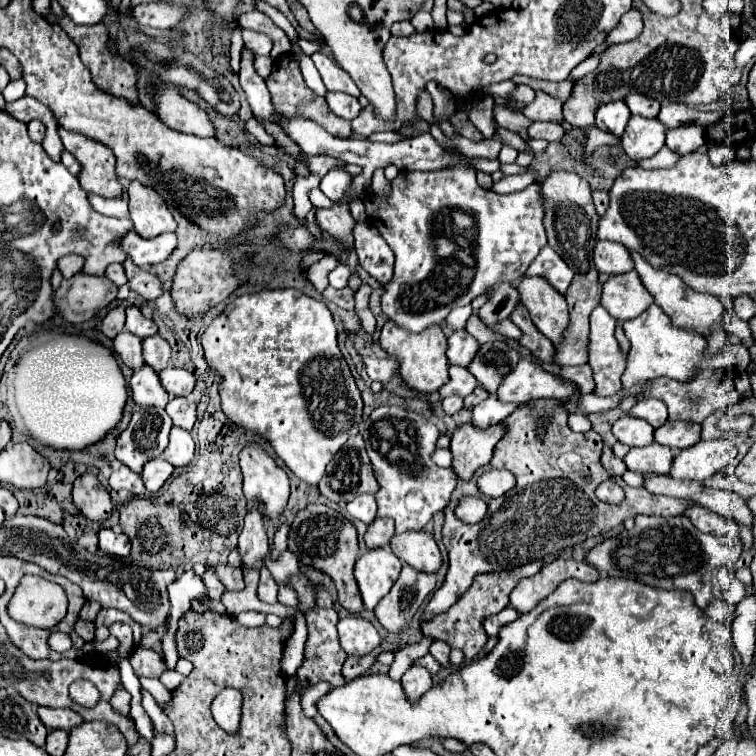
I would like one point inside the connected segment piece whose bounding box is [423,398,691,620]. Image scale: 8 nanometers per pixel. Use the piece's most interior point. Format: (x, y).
(550, 509)

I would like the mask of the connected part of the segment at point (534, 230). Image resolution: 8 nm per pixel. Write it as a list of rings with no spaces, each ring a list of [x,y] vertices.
[[[455,166],[455,168],[447,168],[447,170],[433,170],[433,172],[399,172],[397,178],[391,182],[391,188],[393,188],[391,198],[383,200],[383,198],[371,196],[369,200],[365,200],[365,206],[367,206],[369,220],[377,226],[377,230],[381,232],[381,236],[387,240],[387,244],[391,246],[391,250],[395,254],[395,274],[393,274],[393,280],[389,282],[389,286],[385,288],[385,292],[383,292],[381,308],[387,314],[389,320],[393,320],[397,326],[407,328],[411,332],[423,332],[425,328],[429,328],[433,324],[441,324],[453,308],[467,306],[473,298],[481,296],[487,288],[491,288],[491,286],[495,286],[499,282],[511,282],[511,280],[523,278],[523,272],[527,270],[527,266],[535,260],[539,250],[547,244],[545,228],[543,228],[543,194],[539,192],[539,184],[537,182],[527,186],[521,192],[515,192],[515,194],[509,194],[509,196],[501,196],[501,194],[495,194],[493,190],[483,190],[477,184],[477,180],[475,180],[475,172],[473,170]]]

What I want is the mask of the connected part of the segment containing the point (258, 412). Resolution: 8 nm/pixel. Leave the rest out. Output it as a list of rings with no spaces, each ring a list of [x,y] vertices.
[[[295,288],[243,294],[209,324],[201,342],[209,368],[221,378],[219,396],[227,420],[265,438],[297,478],[317,484],[331,458],[349,436],[359,432],[363,420],[361,392],[339,350],[337,328],[327,304]]]

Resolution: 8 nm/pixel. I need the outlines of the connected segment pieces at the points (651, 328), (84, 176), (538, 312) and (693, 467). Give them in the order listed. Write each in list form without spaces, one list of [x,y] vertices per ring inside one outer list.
[[[651,304],[637,318],[623,322],[623,330],[631,342],[631,350],[627,356],[627,368],[621,376],[621,382],[625,388],[637,382],[643,382],[645,378],[659,378],[659,376],[667,376],[679,382],[689,380],[693,374],[693,368],[701,362],[701,352],[707,346],[705,338],[671,326],[669,318],[657,304]]]
[[[59,128],[57,132],[59,132],[59,138],[61,138],[65,150],[71,152],[83,166],[83,170],[77,178],[79,184],[83,186],[83,190],[87,194],[99,194],[103,198],[119,196],[123,186],[119,184],[117,174],[115,174],[113,152],[107,146],[103,146],[87,136],[67,132],[63,128]]]
[[[523,278],[517,290],[537,330],[553,344],[559,344],[559,340],[563,340],[563,332],[567,330],[569,320],[565,298],[555,292],[555,288],[551,288],[543,278]]]
[[[719,438],[719,440],[701,440],[695,446],[681,450],[671,468],[671,476],[677,480],[699,480],[713,476],[723,466],[729,464],[731,458],[735,458],[737,448],[731,440]]]

